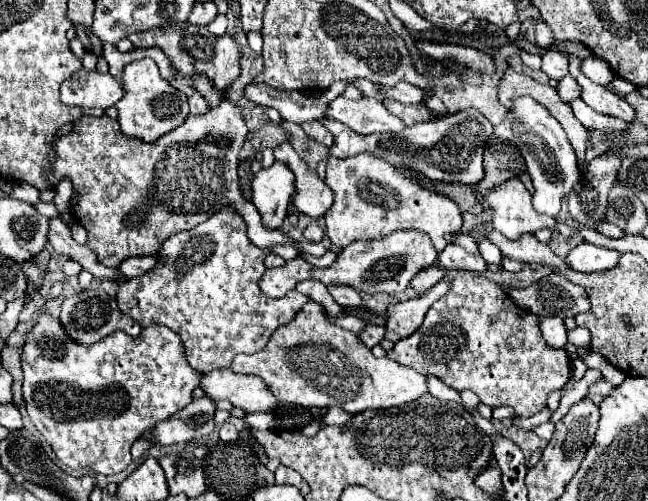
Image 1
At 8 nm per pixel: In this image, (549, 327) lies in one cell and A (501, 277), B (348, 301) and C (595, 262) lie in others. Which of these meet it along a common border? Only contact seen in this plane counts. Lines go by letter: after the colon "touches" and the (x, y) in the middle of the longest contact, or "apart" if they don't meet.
A: apart
B: apart
C: apart

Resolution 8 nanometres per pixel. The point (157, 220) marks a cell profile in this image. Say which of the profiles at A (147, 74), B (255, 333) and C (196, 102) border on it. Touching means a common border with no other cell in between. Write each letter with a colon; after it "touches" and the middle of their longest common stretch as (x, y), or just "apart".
A: touches (143, 139)
B: touches (190, 229)
C: touches (199, 114)

